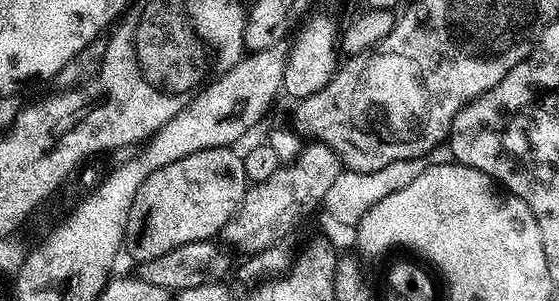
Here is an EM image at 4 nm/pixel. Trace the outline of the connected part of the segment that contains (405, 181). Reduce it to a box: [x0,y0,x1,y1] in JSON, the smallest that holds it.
[322,145,453,229]

